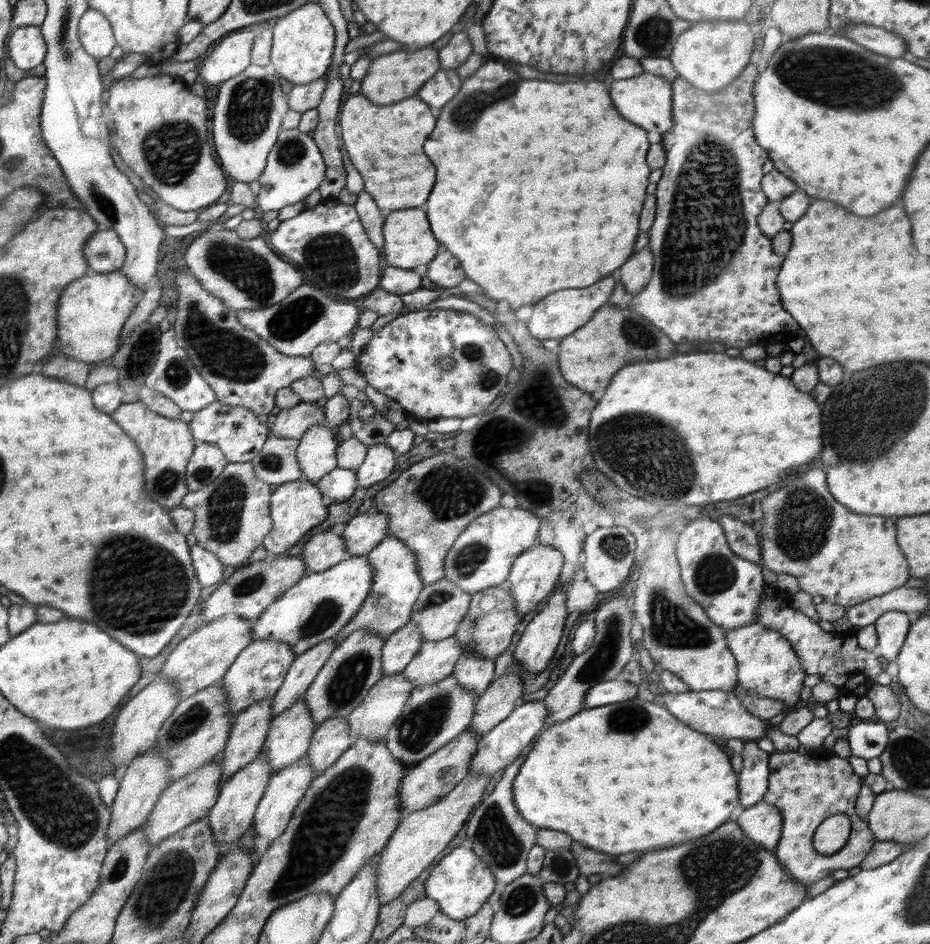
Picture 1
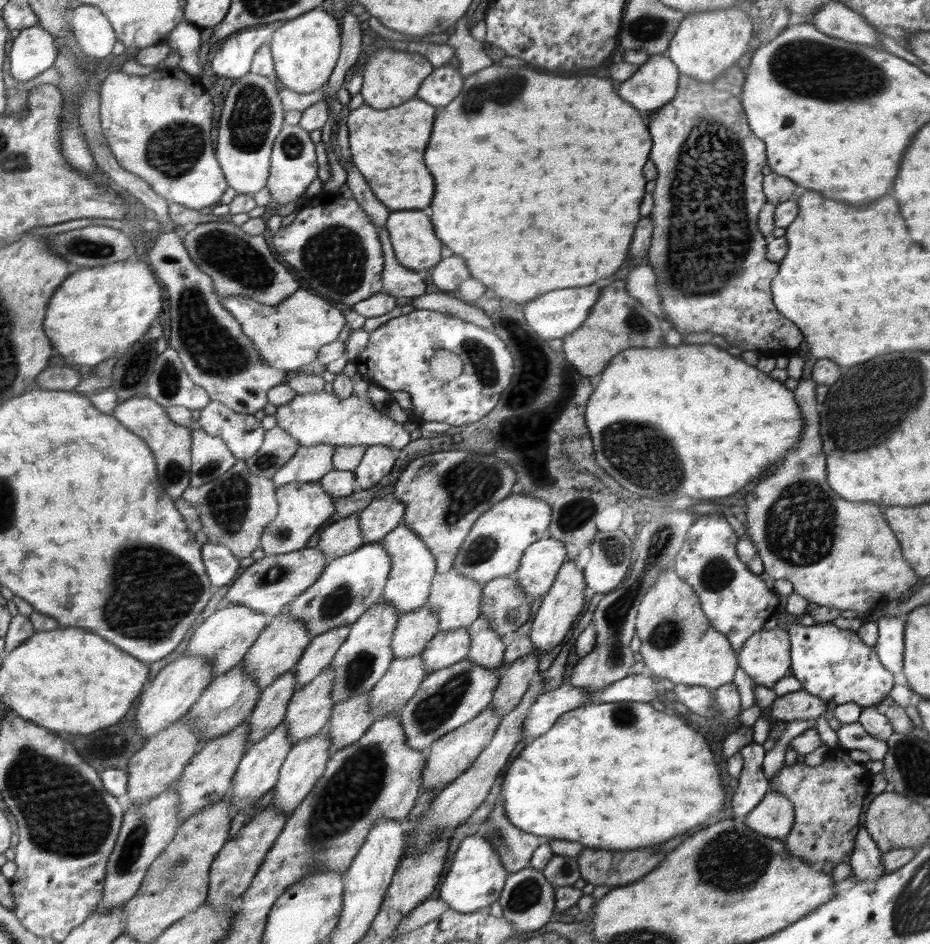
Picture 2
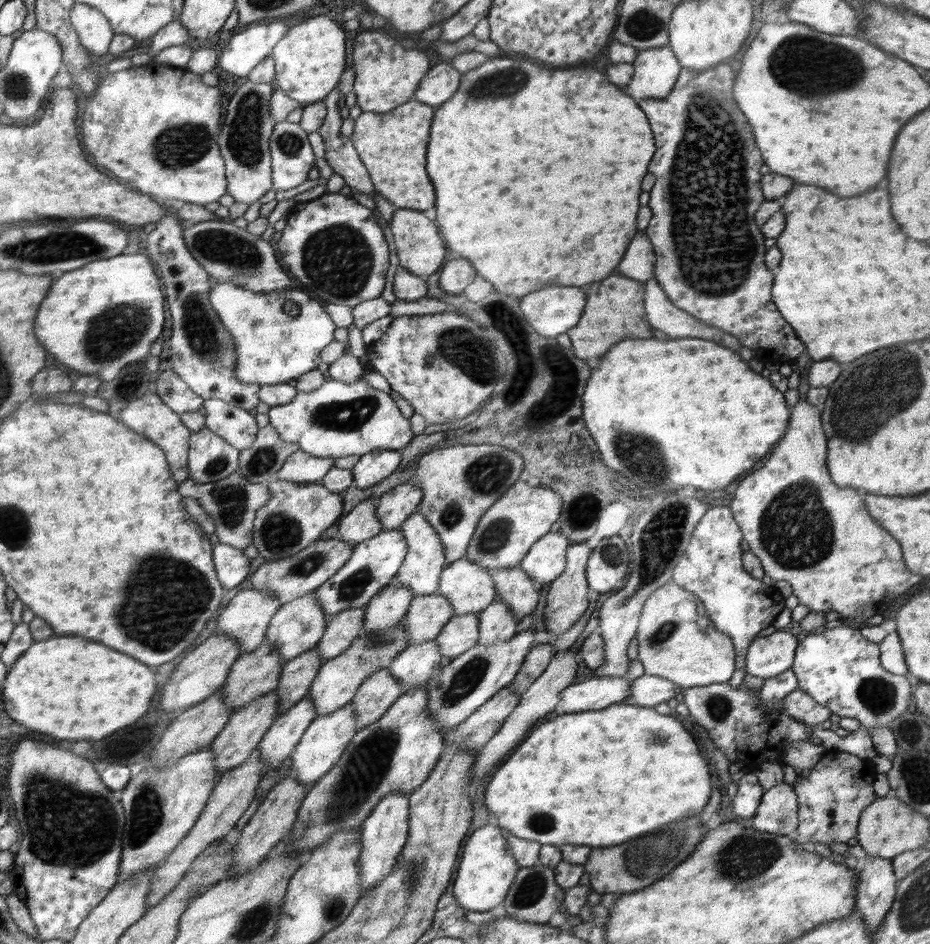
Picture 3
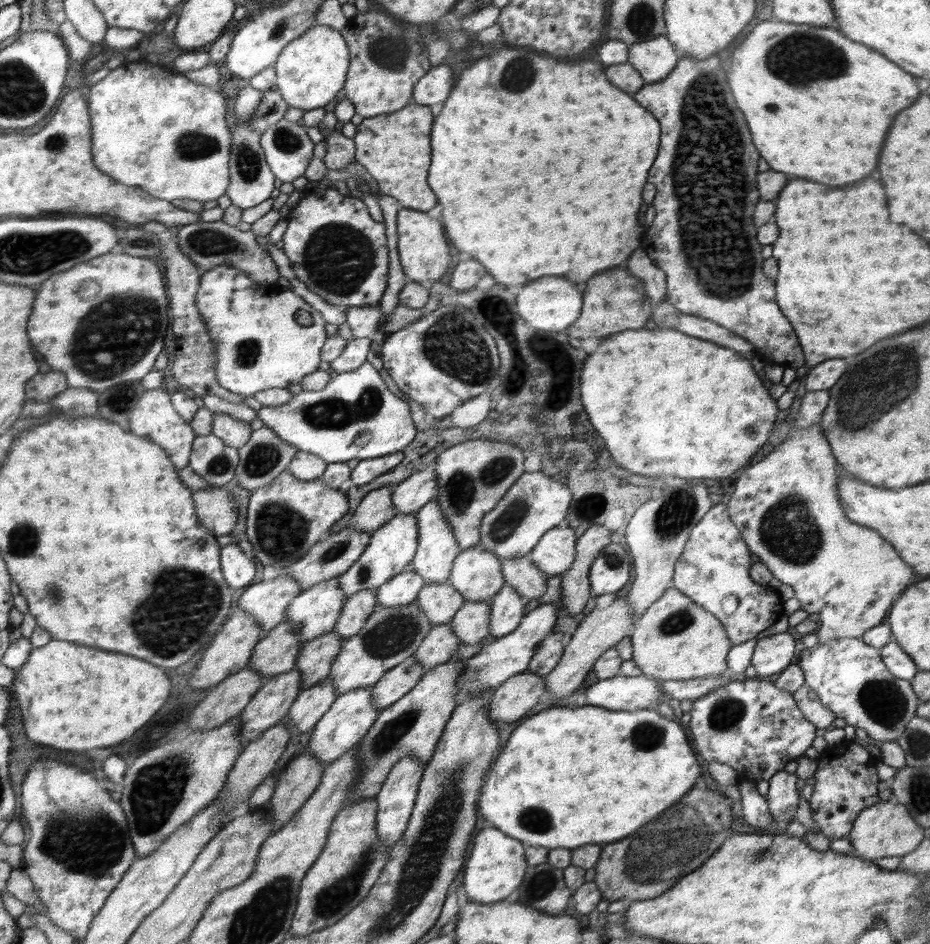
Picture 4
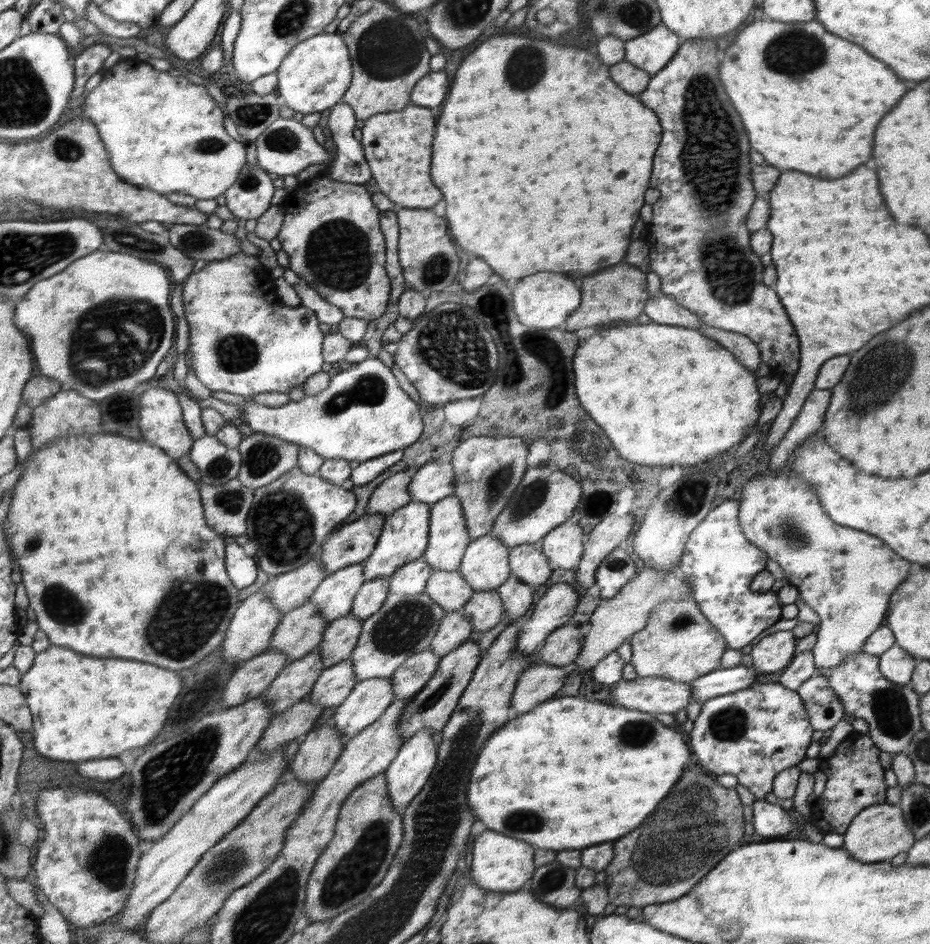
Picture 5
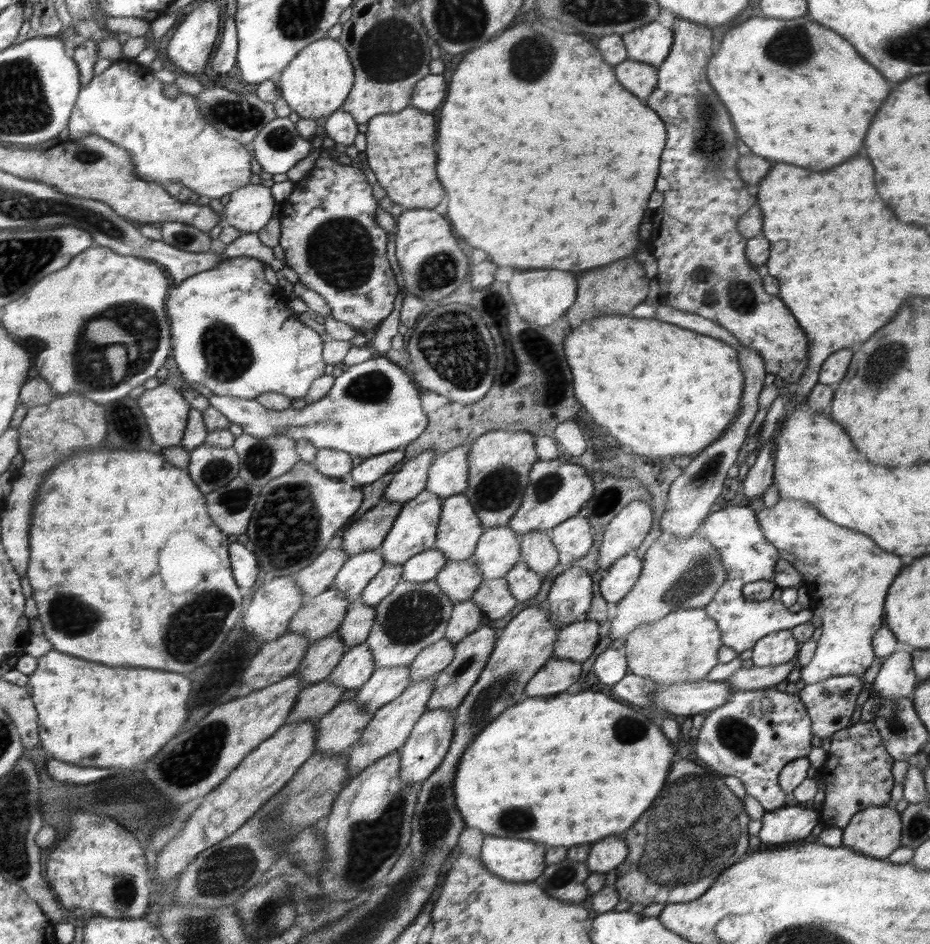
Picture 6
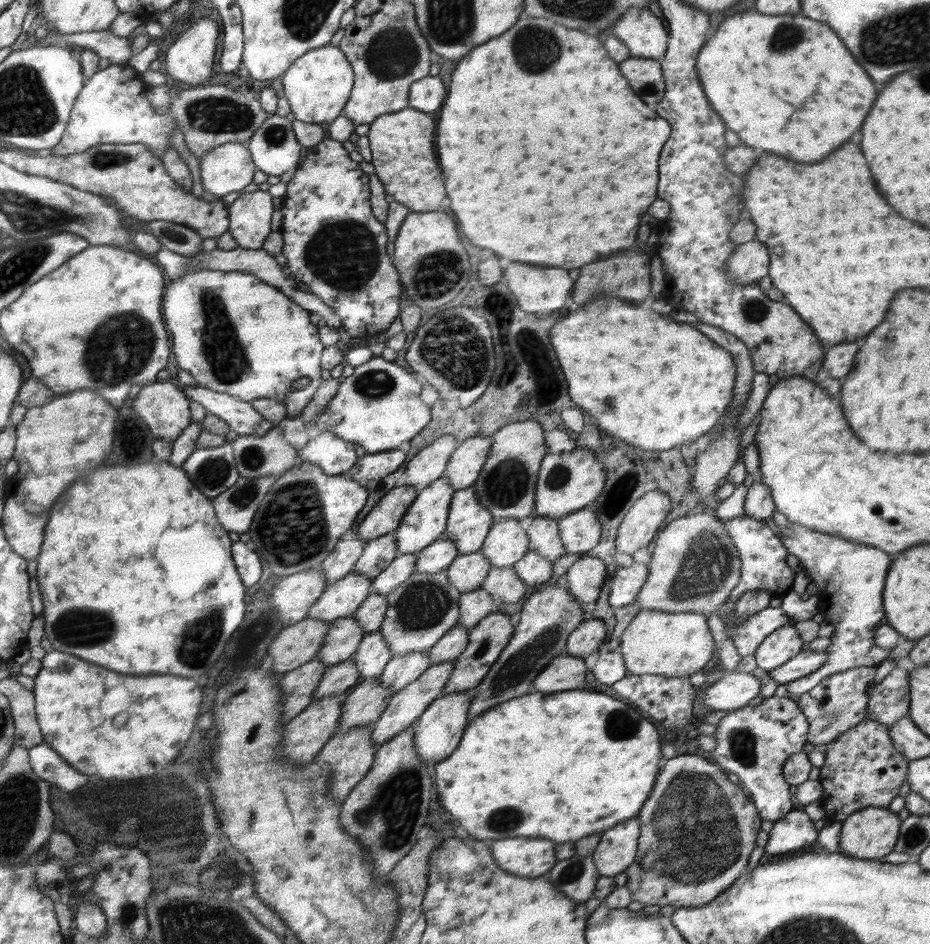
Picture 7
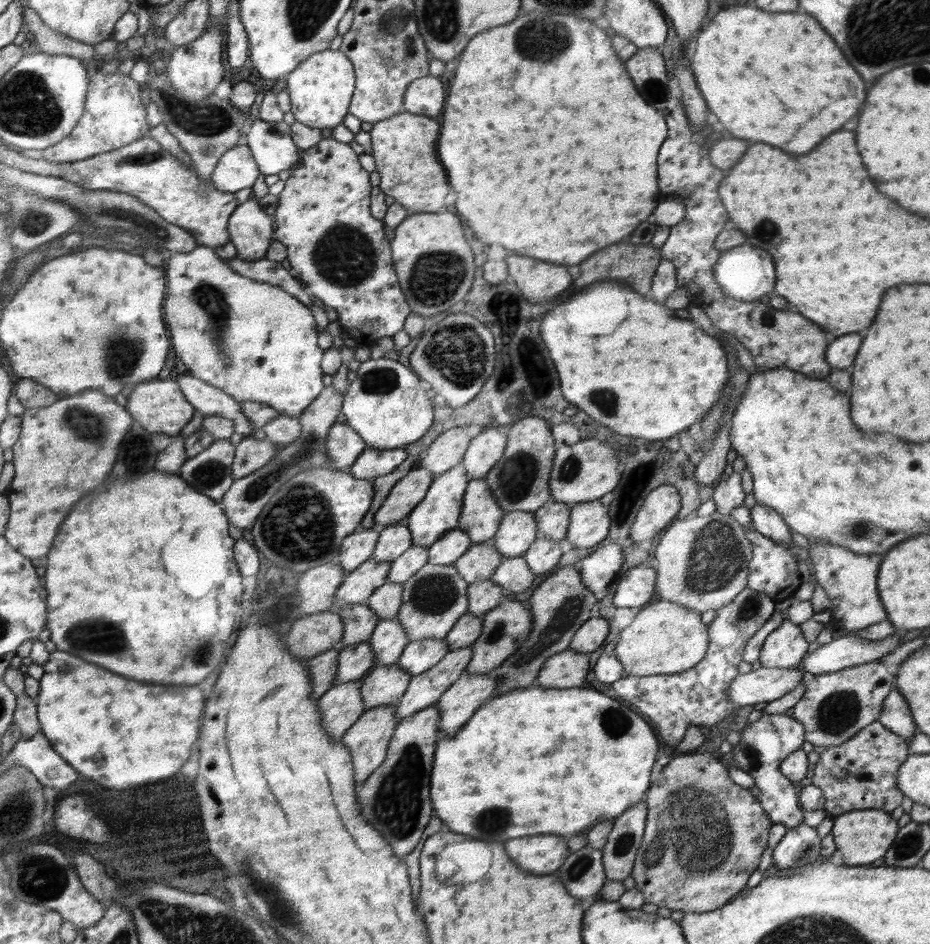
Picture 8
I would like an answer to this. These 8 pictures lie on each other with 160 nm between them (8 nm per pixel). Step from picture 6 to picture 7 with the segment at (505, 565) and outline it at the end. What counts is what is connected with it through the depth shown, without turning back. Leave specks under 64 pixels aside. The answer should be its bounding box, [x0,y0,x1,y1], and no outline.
[481,518,530,567]

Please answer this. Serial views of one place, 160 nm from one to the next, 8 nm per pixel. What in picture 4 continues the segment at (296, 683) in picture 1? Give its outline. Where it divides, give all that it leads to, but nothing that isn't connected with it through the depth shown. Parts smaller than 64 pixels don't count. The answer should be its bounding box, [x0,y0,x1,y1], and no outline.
[333,589,376,642]

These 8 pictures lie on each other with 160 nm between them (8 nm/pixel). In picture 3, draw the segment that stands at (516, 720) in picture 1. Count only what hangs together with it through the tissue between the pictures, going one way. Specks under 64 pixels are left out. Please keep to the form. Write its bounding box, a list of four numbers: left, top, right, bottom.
[546,676,630,718]

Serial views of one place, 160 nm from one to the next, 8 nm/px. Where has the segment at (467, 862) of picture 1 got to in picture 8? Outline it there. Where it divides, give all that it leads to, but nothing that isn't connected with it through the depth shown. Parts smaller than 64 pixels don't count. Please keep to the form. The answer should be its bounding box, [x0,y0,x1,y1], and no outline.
[506,836,568,874]

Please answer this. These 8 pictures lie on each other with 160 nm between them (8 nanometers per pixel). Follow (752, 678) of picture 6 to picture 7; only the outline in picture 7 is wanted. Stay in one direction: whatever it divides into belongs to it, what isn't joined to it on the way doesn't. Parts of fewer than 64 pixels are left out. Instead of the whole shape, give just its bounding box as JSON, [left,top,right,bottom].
[768,651,826,685]

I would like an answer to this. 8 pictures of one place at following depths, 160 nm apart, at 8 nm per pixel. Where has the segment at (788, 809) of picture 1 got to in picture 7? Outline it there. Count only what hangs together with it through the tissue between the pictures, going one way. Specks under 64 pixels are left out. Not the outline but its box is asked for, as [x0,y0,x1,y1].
[817,718,909,824]

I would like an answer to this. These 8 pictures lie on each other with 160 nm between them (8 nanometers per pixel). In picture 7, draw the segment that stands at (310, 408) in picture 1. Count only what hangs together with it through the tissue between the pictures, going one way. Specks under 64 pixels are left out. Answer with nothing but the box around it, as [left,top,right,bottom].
[182,357,430,454]

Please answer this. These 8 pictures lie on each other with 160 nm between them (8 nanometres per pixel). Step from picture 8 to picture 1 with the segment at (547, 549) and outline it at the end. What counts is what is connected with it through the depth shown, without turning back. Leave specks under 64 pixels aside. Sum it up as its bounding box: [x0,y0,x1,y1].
[451,651,495,698]

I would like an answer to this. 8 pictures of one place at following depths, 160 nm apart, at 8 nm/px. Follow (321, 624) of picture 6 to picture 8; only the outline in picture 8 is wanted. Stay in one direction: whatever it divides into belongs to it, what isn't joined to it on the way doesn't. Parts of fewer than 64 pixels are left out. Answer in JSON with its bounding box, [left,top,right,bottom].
[331,558,391,610]

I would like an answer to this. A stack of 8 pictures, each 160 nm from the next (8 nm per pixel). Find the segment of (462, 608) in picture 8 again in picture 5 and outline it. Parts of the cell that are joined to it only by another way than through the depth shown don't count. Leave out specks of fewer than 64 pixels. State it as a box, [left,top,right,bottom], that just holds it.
[349,591,445,682]

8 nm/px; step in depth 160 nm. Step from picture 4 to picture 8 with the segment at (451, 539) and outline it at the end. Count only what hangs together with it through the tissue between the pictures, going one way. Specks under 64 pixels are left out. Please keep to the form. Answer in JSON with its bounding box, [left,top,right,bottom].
[456,480,503,545]

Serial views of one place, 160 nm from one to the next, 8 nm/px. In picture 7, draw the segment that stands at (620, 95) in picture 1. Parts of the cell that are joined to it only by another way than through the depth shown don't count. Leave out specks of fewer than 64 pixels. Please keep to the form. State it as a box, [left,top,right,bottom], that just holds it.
[611,7,669,60]

